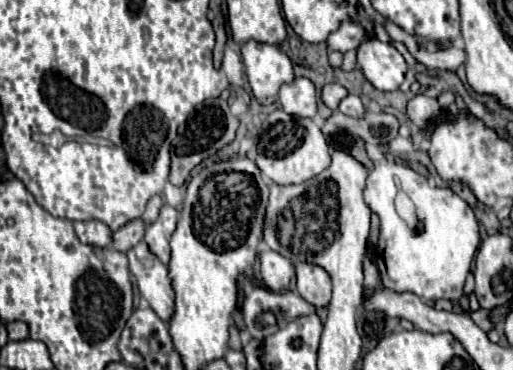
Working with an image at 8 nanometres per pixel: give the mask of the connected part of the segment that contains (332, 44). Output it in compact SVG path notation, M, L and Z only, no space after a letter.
M345 22L339 26L335 32L329 34L327 46L337 52L347 52L357 48L365 40L365 30L361 28L359 22Z

